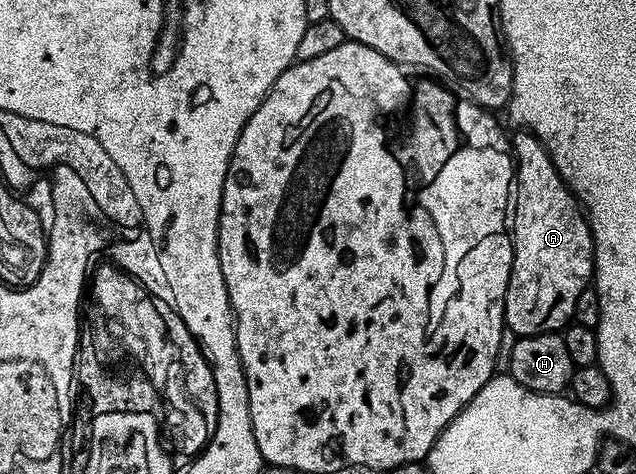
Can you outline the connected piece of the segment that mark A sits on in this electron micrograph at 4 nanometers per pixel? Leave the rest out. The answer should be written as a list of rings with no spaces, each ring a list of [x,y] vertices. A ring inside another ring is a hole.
[[[517,131],[511,137],[511,152],[515,162],[515,200],[511,205],[511,236],[513,239],[513,266],[511,275],[507,283],[507,295],[505,296],[505,328],[511,334],[517,337],[530,337],[540,333],[556,333],[564,330],[565,326],[573,321],[573,312],[575,303],[579,300],[579,295],[583,295],[585,289],[590,288],[591,278],[593,275],[593,232],[589,229],[589,218],[585,216],[578,200],[573,196],[573,192],[565,186],[555,163],[547,155],[543,143],[534,133]]]

